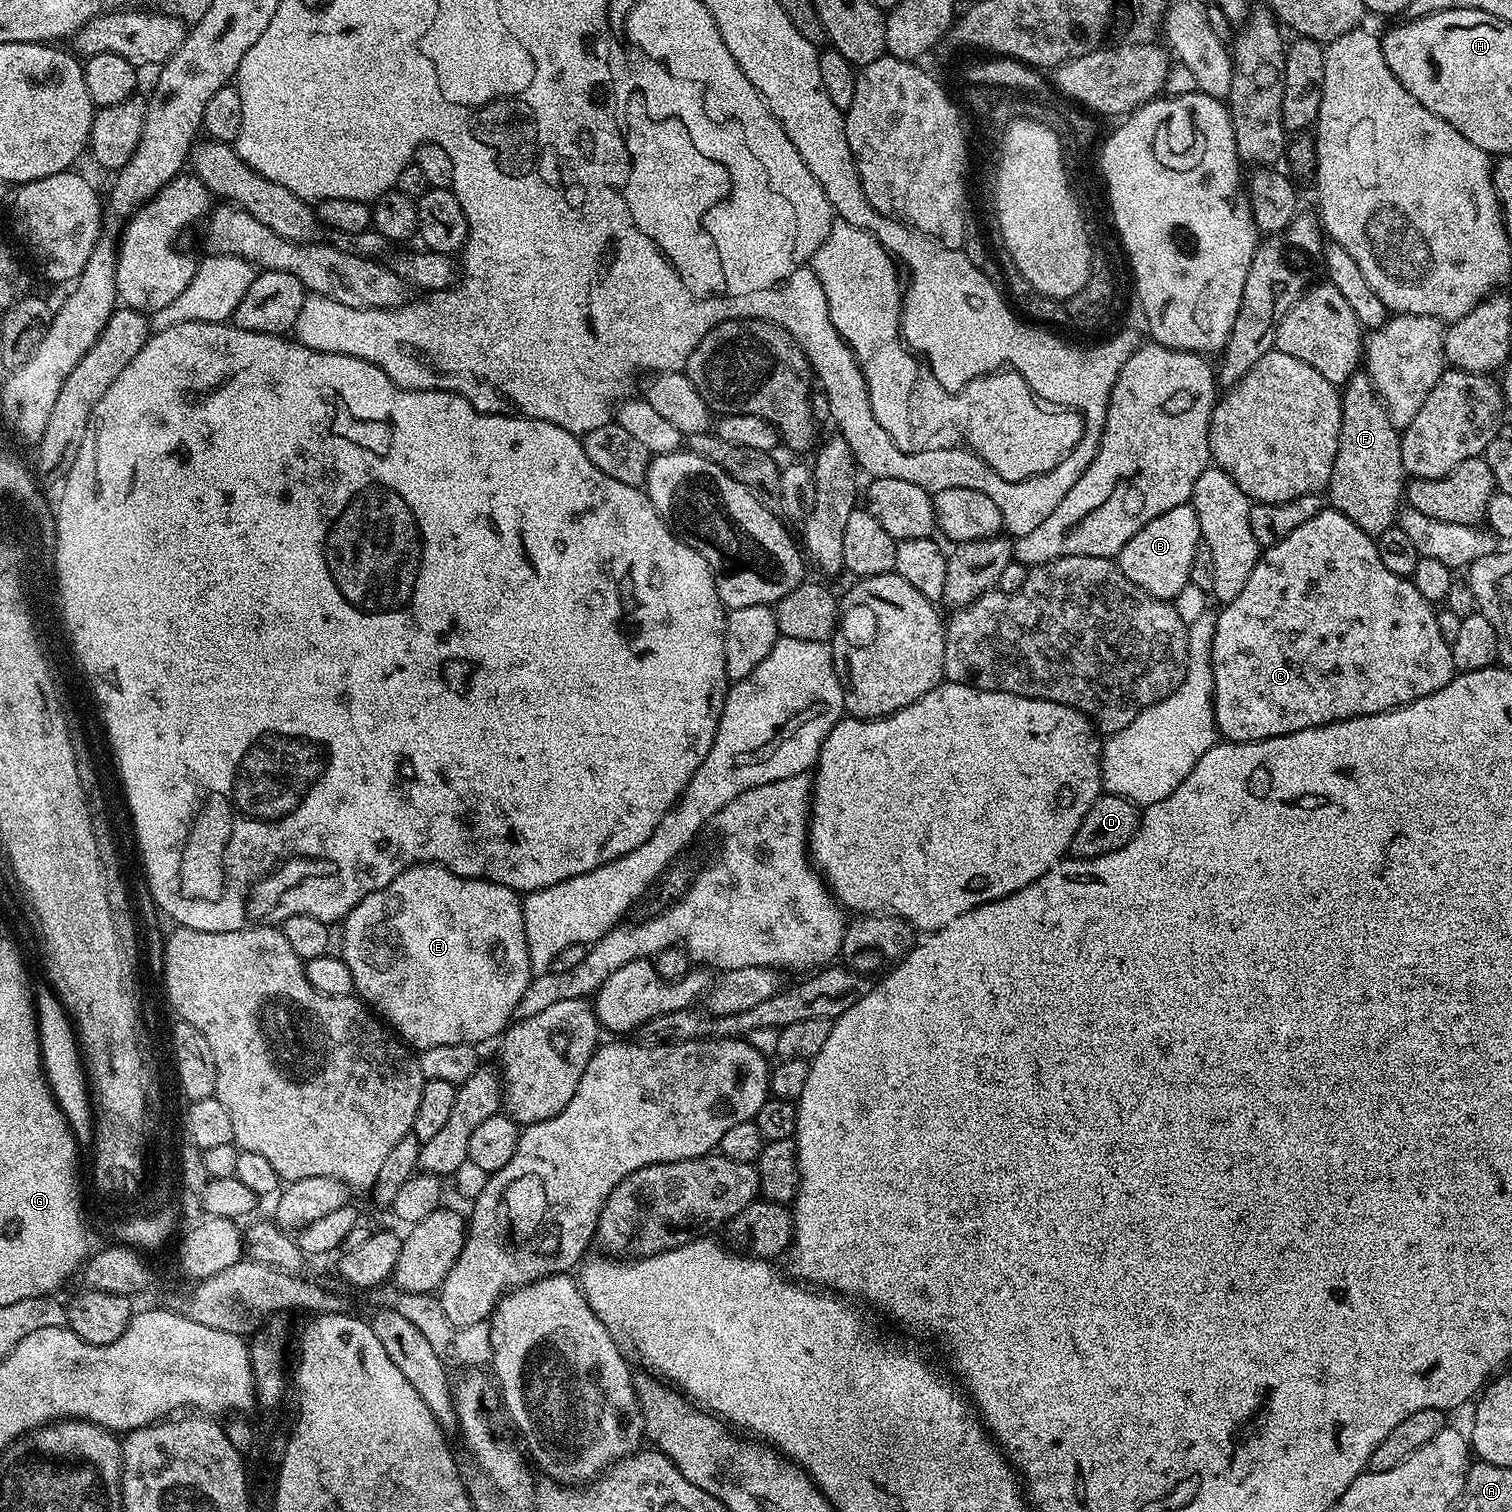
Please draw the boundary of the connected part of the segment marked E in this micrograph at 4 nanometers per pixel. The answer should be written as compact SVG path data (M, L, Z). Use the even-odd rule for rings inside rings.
M416 864L398 874L398 878L390 882L390 886L374 890L374 894L362 898L362 902L358 902L358 906L354 906L354 910L350 910L350 914L344 917L342 927L344 937L341 940L339 937L338 952L350 968L350 978L354 978L355 995L363 1000L395 1035L416 1050L455 1043L480 1046L483 1040L495 1041L509 1027L510 1021L515 1017L518 1002L522 1002L522 994L526 994L526 986L533 978L530 954L526 946L524 905L517 892L489 880L471 880L459 876L441 864Z

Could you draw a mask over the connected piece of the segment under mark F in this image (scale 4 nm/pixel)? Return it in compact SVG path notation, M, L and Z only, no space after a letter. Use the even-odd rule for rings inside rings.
M1357 374L1348 379L1340 392L1340 437L1338 438L1337 457L1334 458L1332 477L1326 487L1327 503L1336 511L1346 514L1367 536L1377 537L1397 523L1396 511L1402 508L1402 497L1406 492L1406 473L1402 466L1400 449L1401 433L1392 425L1388 409L1376 394L1372 379L1366 374Z

